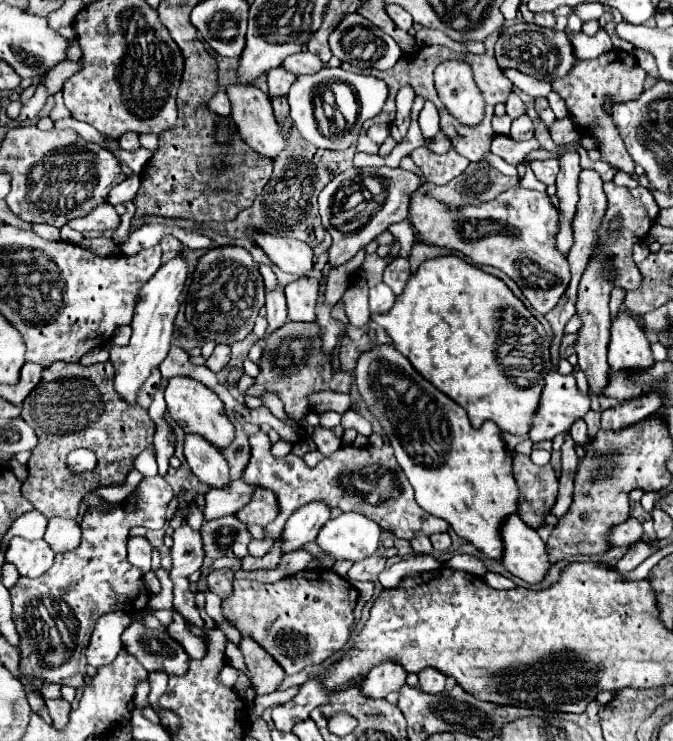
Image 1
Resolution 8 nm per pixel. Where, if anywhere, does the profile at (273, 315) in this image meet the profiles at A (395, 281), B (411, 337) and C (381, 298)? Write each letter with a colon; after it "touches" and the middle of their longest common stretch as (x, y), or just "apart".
A: apart
B: apart
C: apart

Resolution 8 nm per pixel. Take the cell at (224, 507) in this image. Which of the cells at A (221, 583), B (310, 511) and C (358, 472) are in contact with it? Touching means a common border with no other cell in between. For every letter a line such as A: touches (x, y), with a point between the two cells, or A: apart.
A: apart
B: apart
C: touches (250, 482)

